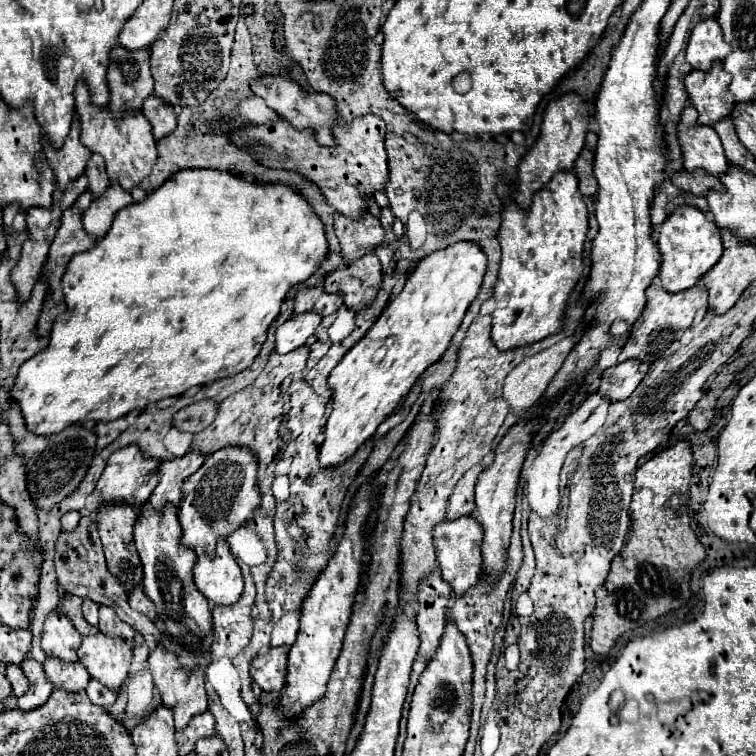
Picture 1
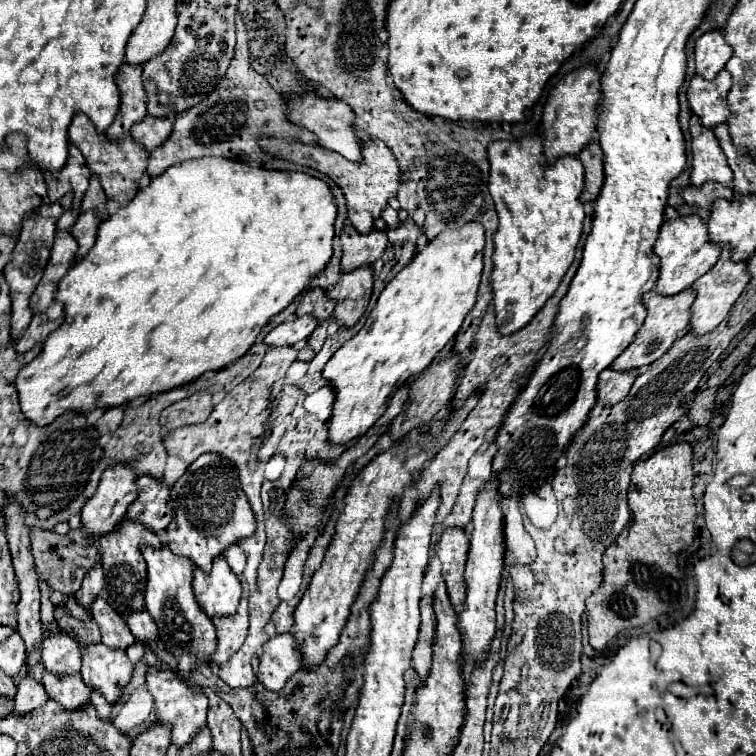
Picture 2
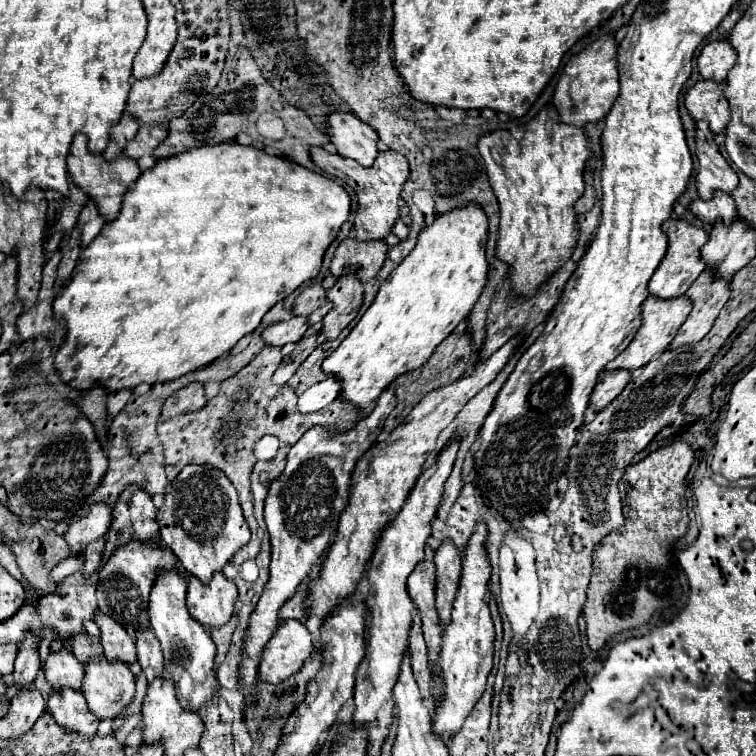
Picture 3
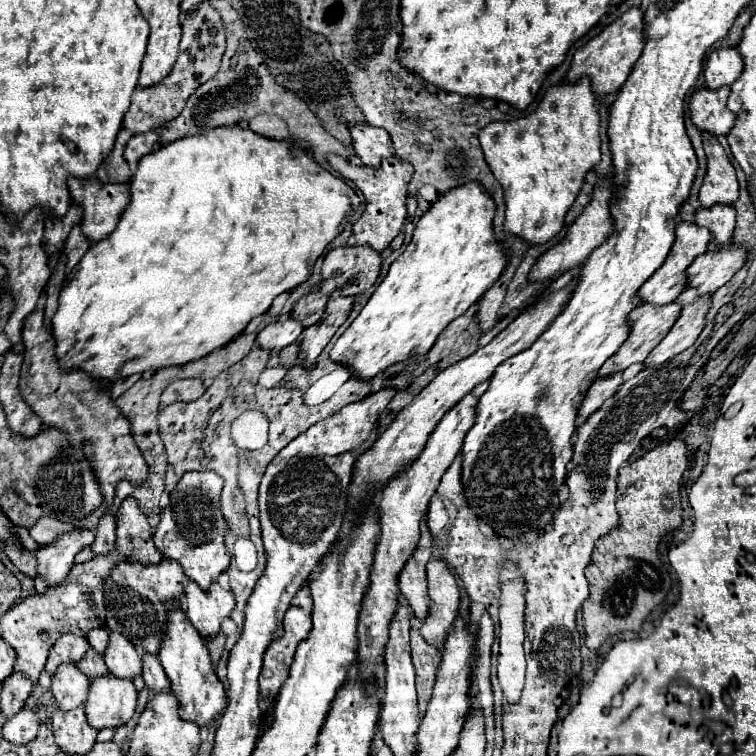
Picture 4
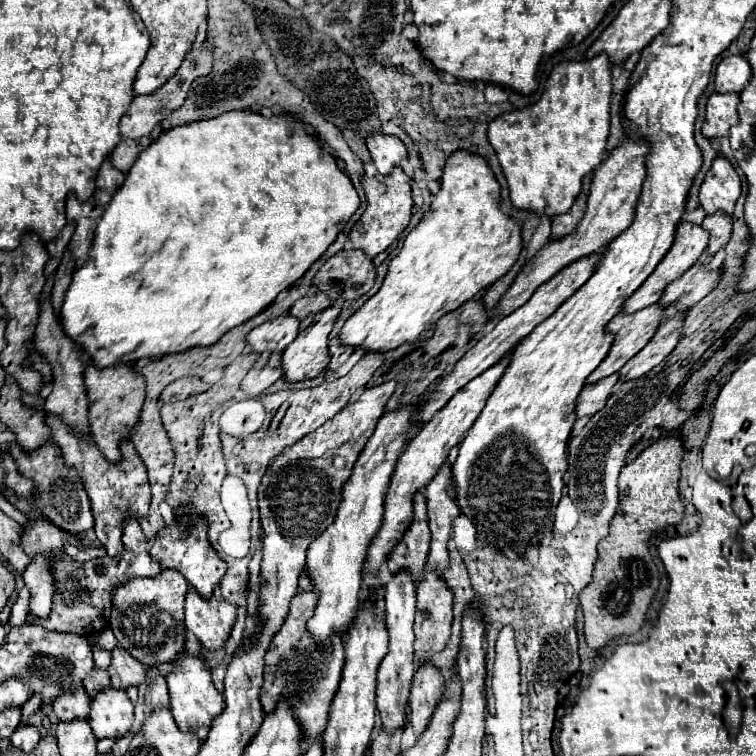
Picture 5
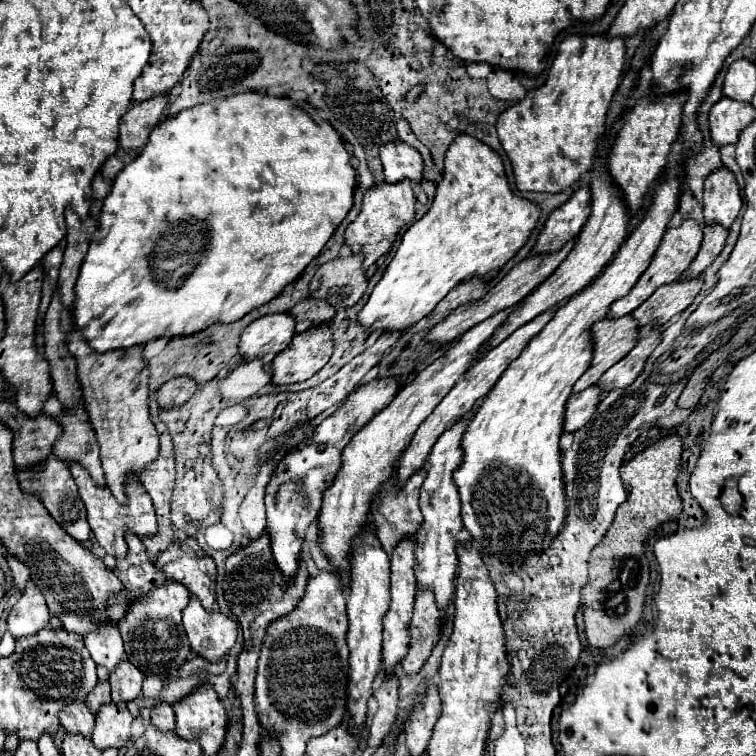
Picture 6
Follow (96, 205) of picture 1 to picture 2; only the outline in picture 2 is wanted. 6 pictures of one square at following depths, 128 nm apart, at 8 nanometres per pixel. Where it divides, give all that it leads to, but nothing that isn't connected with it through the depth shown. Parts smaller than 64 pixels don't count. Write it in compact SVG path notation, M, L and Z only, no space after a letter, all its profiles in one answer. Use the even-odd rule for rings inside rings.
M92 210L82 212L78 216L76 224L70 230L70 234L78 240L78 251L75 262L81 260L88 253L88 250L90 250L90 246L92 246L92 242L96 238L96 232L98 232L100 222L102 222L102 218L96 212L92 212Z

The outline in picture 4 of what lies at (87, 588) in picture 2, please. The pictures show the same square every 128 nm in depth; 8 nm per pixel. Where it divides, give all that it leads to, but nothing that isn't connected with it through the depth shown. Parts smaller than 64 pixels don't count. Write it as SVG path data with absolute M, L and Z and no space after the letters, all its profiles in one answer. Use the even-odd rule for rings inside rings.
M108 510L96 528L96 540L90 548L94 554L106 554L114 548L114 544L116 544L116 524L112 512Z

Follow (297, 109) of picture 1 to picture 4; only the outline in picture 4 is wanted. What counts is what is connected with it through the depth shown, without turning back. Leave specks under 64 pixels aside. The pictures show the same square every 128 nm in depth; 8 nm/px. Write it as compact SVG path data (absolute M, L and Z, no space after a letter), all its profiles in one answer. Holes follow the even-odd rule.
M350 124L350 136L354 146L354 156L362 160L362 164L378 168L382 158L390 156L392 140L384 128L374 128L370 124Z

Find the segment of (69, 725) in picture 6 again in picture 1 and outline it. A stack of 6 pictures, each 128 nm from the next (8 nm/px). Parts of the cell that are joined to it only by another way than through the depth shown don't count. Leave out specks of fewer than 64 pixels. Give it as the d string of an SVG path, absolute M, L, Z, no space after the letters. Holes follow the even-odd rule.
M54 610L46 616L44 630L42 630L42 648L48 656L56 656L68 662L78 660L76 650L80 642L82 636L60 610Z

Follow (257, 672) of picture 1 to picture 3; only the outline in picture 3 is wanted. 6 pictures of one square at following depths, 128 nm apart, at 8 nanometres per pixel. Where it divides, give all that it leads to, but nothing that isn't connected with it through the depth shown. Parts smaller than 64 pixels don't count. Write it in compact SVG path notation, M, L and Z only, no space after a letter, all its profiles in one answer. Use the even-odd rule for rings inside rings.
M286 620L272 640L268 640L258 666L262 682L280 684L296 674L312 654L312 640L306 626L298 620Z

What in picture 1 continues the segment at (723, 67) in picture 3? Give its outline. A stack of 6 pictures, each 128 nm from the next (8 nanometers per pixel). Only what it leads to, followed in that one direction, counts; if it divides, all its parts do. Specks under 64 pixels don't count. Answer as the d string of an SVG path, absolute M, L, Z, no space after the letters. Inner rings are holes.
M706 18L690 30L686 60L696 70L708 70L714 60L728 56L730 44L724 42L722 28L716 18Z

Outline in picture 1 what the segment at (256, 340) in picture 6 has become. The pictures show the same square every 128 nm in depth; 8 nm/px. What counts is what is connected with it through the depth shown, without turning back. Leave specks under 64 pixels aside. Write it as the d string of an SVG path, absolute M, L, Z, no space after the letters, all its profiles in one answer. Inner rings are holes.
M316 312L294 314L290 320L286 320L276 330L276 352L278 354L288 354L288 352L304 346L308 336L312 336L314 330L318 328L320 320L322 318Z

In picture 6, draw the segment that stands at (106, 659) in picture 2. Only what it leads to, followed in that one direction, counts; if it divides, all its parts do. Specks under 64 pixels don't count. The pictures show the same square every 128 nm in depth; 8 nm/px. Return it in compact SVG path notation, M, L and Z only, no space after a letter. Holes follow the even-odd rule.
M104 704L96 712L96 726L92 732L92 742L104 750L108 746L122 748L130 738L130 724L132 714L128 712L126 704Z

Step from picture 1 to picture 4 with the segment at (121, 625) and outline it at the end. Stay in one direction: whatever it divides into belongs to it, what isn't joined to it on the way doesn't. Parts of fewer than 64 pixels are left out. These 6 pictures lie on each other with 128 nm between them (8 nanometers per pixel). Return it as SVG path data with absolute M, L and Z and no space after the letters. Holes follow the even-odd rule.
M108 632L108 648L104 652L106 666L110 674L118 678L134 678L142 674L142 660L132 642L128 642L120 632Z

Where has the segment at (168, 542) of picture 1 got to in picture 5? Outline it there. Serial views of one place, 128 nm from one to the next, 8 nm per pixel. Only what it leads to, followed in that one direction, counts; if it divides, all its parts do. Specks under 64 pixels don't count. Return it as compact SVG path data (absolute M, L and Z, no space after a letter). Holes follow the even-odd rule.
M184 648L172 660L172 670L168 672L166 680L168 680L168 690L170 690L170 710L174 714L178 728L182 732L192 732L192 734L200 736L200 740L206 740L214 718L224 710L224 698L214 688L210 670L208 670L202 654L194 656Z

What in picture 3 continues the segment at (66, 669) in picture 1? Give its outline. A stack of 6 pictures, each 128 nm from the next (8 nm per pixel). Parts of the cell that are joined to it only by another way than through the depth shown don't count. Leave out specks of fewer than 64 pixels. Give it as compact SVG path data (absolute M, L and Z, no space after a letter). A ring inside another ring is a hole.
M74 688L52 690L48 694L48 710L62 728L76 730L84 738L92 738L96 734L98 718L88 710L86 698L80 690Z

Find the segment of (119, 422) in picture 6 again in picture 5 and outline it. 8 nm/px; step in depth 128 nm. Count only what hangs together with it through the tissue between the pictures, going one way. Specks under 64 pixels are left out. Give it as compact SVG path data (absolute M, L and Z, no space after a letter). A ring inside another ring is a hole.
M116 364L112 368L96 368L88 366L84 374L86 390L88 390L88 400L90 400L90 430L96 440L96 446L104 452L104 456L110 462L120 460L118 446L122 440L128 438L128 432L132 430L132 424L136 424L140 408L144 404L144 378L134 372L132 366L128 364Z

